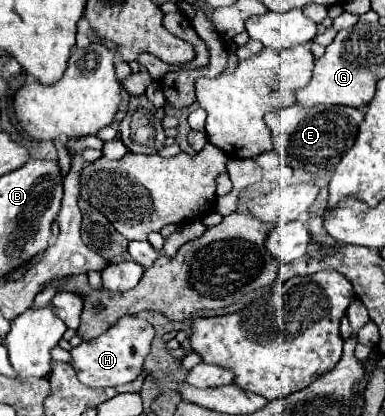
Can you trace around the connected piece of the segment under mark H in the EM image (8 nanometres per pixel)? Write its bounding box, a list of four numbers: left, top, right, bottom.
[72,316,154,388]

